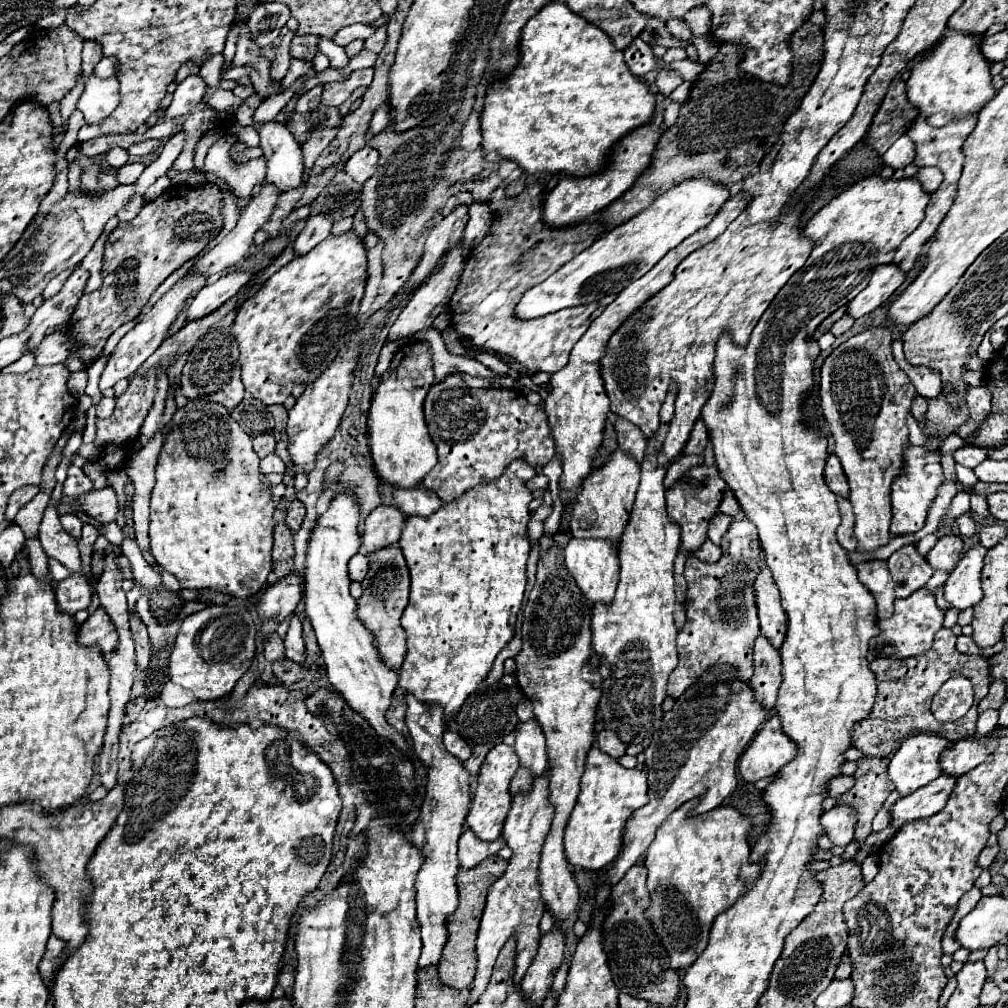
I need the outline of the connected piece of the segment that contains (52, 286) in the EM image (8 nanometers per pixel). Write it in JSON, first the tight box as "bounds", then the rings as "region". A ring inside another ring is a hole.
{"bounds":[42,270,72,300],"region":[[[66,270],[66,272],[62,272],[62,274],[58,274],[56,278],[52,278],[50,282],[48,282],[48,286],[44,288],[44,292],[42,292],[42,296],[44,296],[44,300],[48,300],[48,298],[52,298],[60,288],[62,288],[62,284],[64,284],[64,280],[68,278],[68,274],[70,274],[72,270]]]}

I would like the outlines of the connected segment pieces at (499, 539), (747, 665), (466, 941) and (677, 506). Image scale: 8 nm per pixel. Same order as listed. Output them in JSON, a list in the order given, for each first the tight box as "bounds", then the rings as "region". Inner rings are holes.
[{"bounds":[388,460,534,738],"region":[[[514,460],[506,470],[504,474],[500,476],[500,480],[494,480],[490,484],[484,484],[484,486],[476,486],[472,490],[468,490],[462,498],[454,500],[454,502],[444,502],[440,510],[436,510],[432,516],[428,518],[418,518],[418,516],[410,516],[404,524],[404,530],[402,530],[402,536],[400,536],[400,548],[404,552],[404,558],[406,558],[406,564],[410,568],[410,576],[412,576],[412,586],[410,586],[410,602],[402,614],[402,628],[406,632],[406,638],[408,638],[408,652],[406,652],[406,658],[399,669],[398,680],[398,696],[394,698],[394,704],[388,708],[388,722],[408,738],[408,730],[406,730],[406,722],[404,722],[404,700],[408,694],[416,696],[420,702],[424,704],[440,704],[442,710],[444,710],[444,722],[448,724],[450,718],[462,708],[462,704],[466,702],[468,694],[472,694],[484,680],[486,676],[490,674],[492,666],[494,666],[494,660],[496,656],[508,646],[508,642],[514,638],[514,628],[516,628],[516,616],[518,616],[518,610],[522,606],[522,598],[524,598],[524,586],[526,586],[526,560],[528,560],[528,552],[530,552],[530,542],[528,542],[528,532],[526,532],[526,526],[528,526],[528,520],[530,520],[530,508],[528,508],[528,502],[532,502],[532,492],[524,486],[524,482],[528,482],[532,476],[534,476],[534,466],[530,466],[528,462],[524,460]]]},{"bounds":[668,520,760,698],"region":[[[750,520],[732,522],[732,528],[722,540],[722,558],[714,564],[706,564],[688,556],[686,560],[686,624],[678,632],[678,666],[670,674],[668,694],[678,698],[698,676],[712,664],[730,664],[740,672],[740,680],[750,680],[752,664],[752,646],[760,634],[752,584],[758,574],[758,536],[756,526]]]},{"bounds":[438,856,506,988],"region":[[[490,856],[488,860],[484,860],[484,864],[478,864],[476,868],[460,868],[460,872],[456,874],[456,886],[458,886],[458,908],[454,912],[454,916],[448,916],[448,940],[444,944],[442,950],[442,958],[438,964],[438,976],[446,986],[452,988],[468,988],[474,980],[474,970],[476,970],[476,932],[478,932],[478,924],[480,924],[480,916],[484,910],[484,902],[486,902],[486,892],[490,888],[490,884],[502,876],[506,868],[506,860],[498,858],[498,856]]]},{"bounds":[666,466,726,554],"region":[[[696,466],[688,472],[688,476],[700,480],[700,486],[694,488],[694,486],[686,484],[684,480],[680,480],[670,490],[666,490],[666,502],[668,502],[668,516],[682,530],[680,552],[694,554],[696,548],[700,548],[700,544],[704,544],[704,538],[708,538],[708,524],[710,524],[712,516],[718,512],[720,500],[726,490],[726,482],[720,476],[720,472],[716,472],[716,466]]]}]

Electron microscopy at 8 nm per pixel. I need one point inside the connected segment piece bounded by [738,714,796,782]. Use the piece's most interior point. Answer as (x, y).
(770, 750)

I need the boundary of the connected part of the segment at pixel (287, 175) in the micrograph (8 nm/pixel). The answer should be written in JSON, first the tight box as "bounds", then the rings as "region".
{"bounds":[258,122,304,192],"region":[[[264,122],[258,128],[260,148],[266,158],[266,182],[274,184],[280,192],[296,188],[302,182],[304,162],[300,144],[294,140],[286,124],[282,122]]]}

